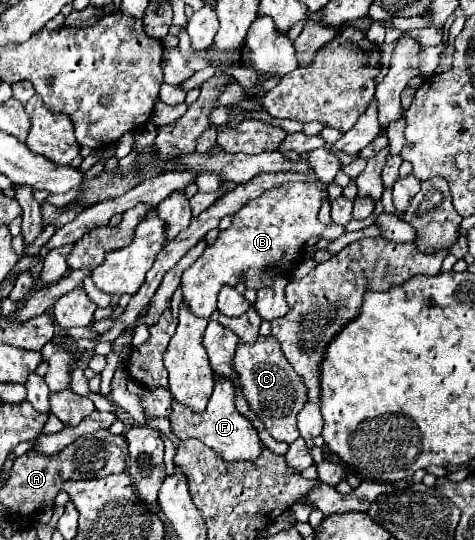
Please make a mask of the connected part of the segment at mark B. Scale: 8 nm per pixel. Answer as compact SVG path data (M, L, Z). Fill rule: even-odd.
M284 183L264 191L260 197L248 201L232 215L232 225L218 233L218 239L204 249L204 253L182 273L180 289L184 305L202 319L210 319L216 311L216 299L222 285L236 285L240 273L246 273L246 287L258 289L270 283L274 273L266 271L276 265L280 273L290 271L300 261L300 249L310 237L338 239L346 233L344 225L320 223L318 211L326 193L306 183Z

